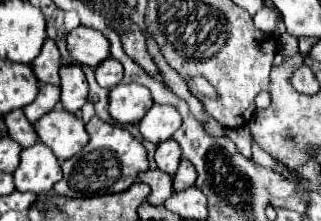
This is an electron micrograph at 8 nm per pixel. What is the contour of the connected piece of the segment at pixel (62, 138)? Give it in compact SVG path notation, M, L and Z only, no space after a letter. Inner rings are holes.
M55 108L47 116L37 120L35 130L39 140L53 150L59 162L79 154L79 150L83 150L83 146L87 146L89 142L83 118L63 108Z

